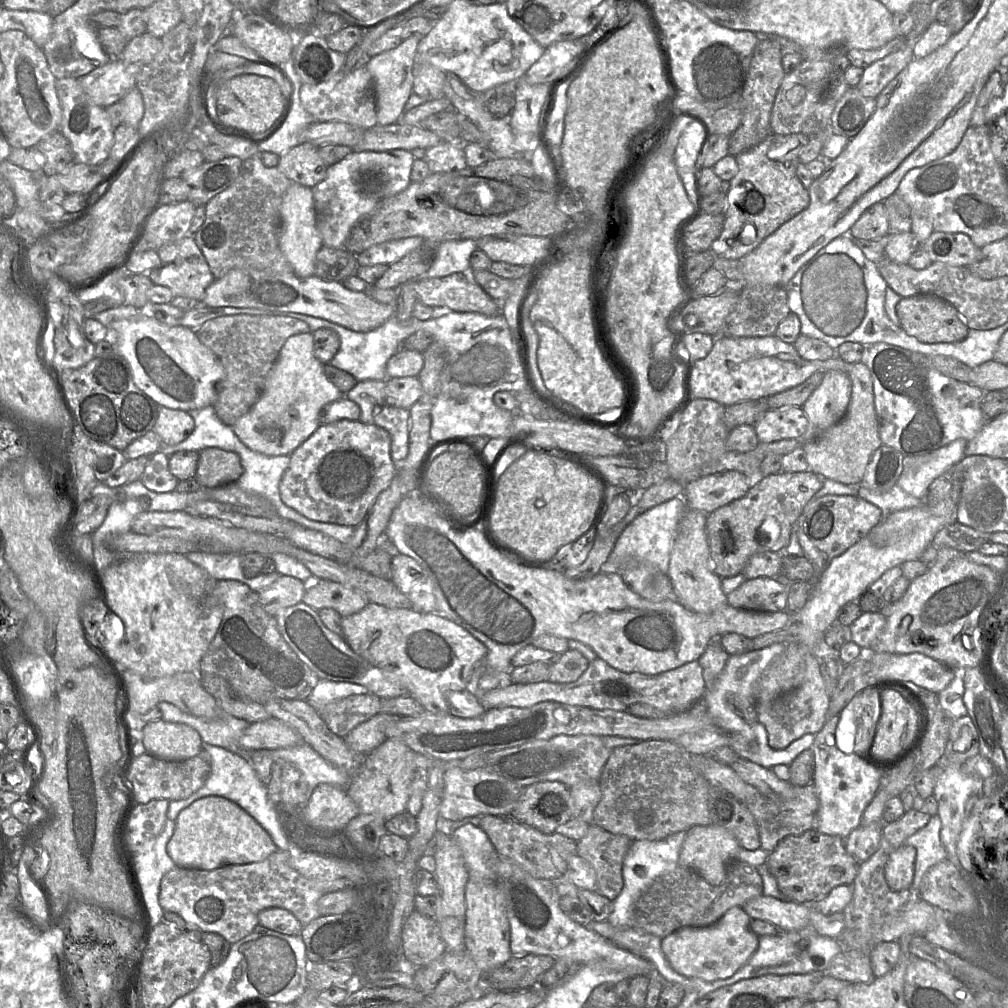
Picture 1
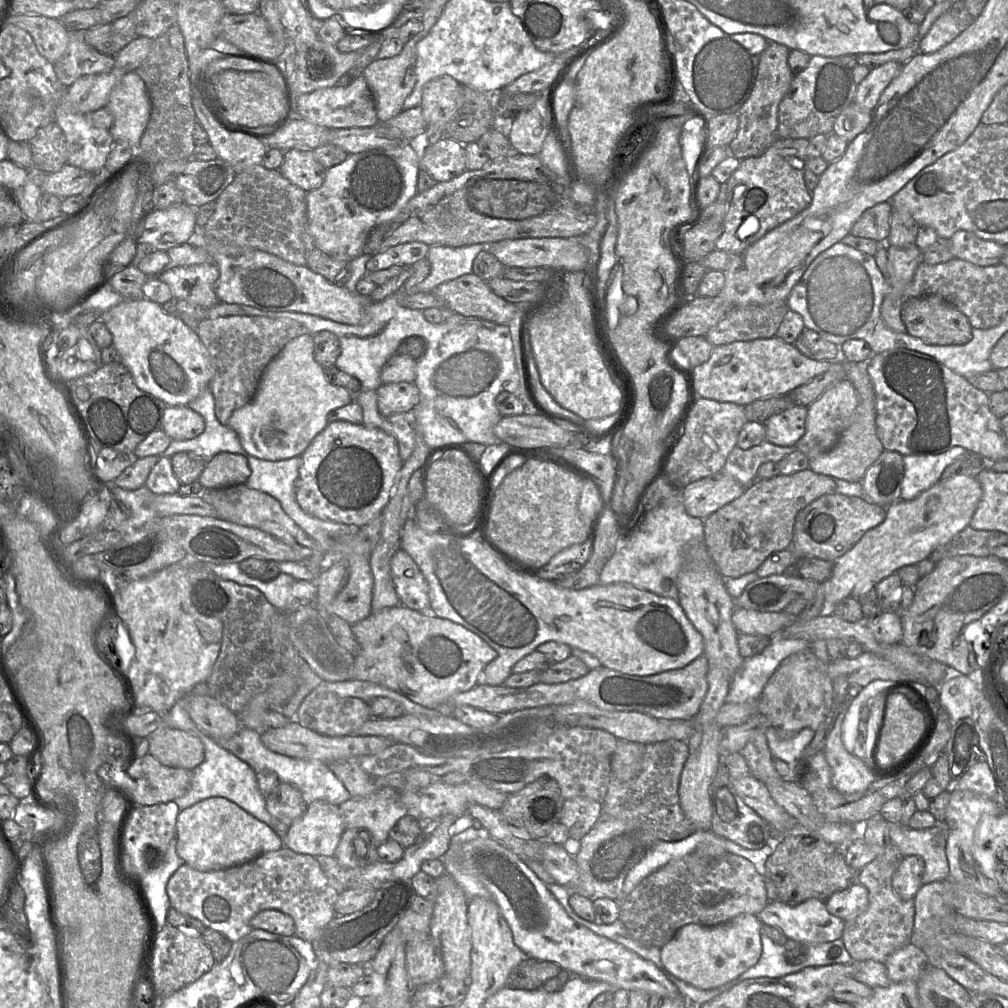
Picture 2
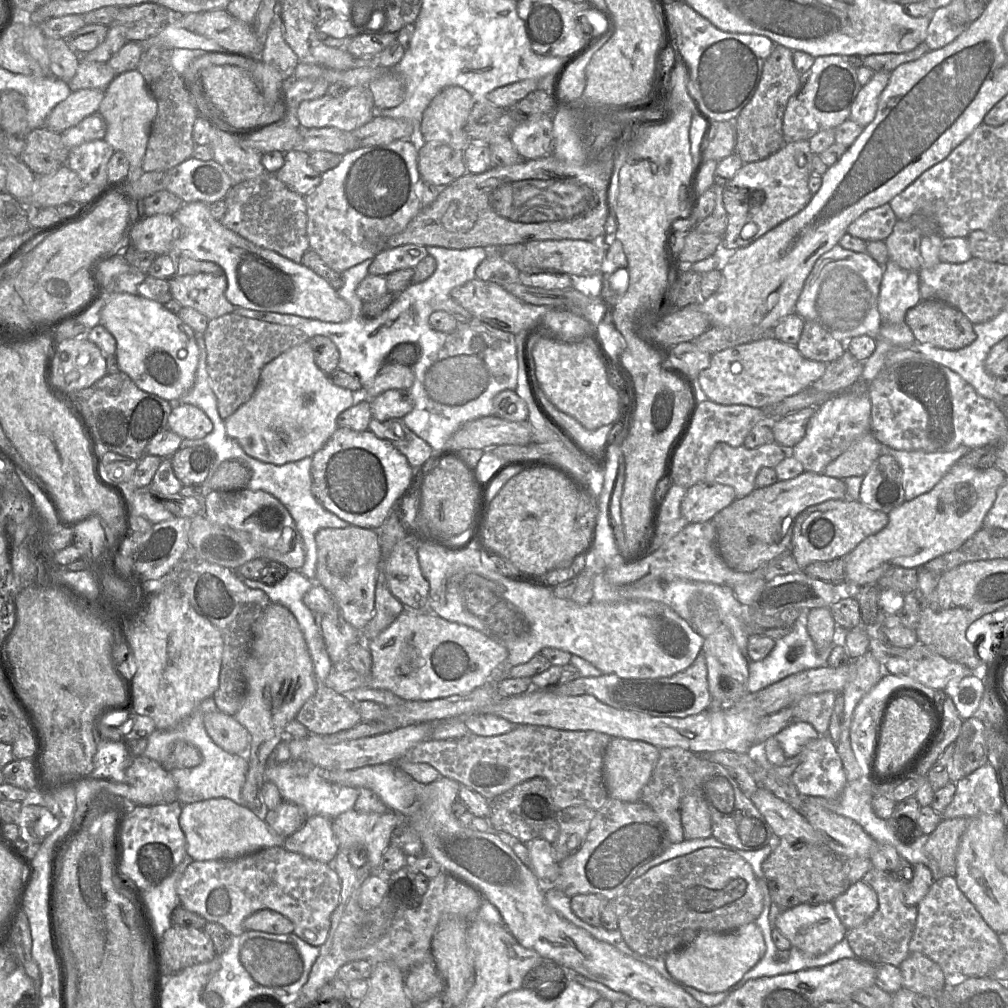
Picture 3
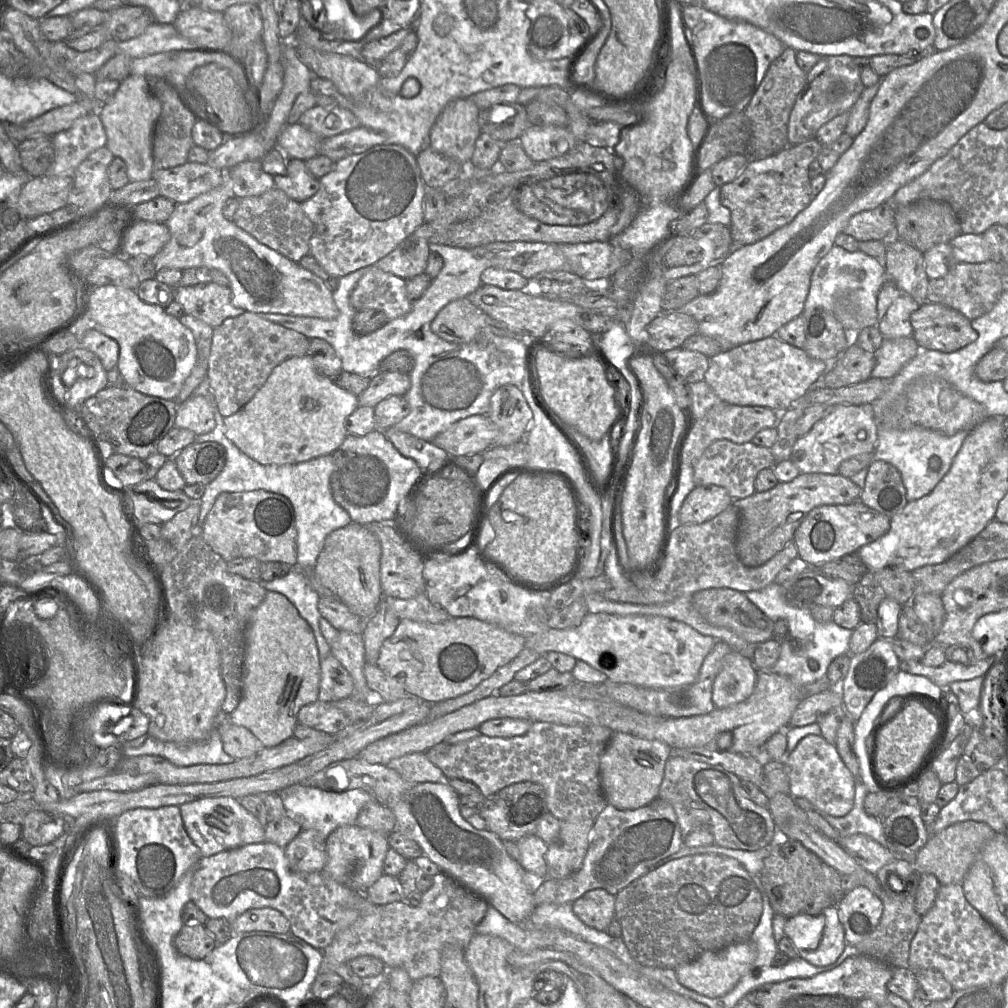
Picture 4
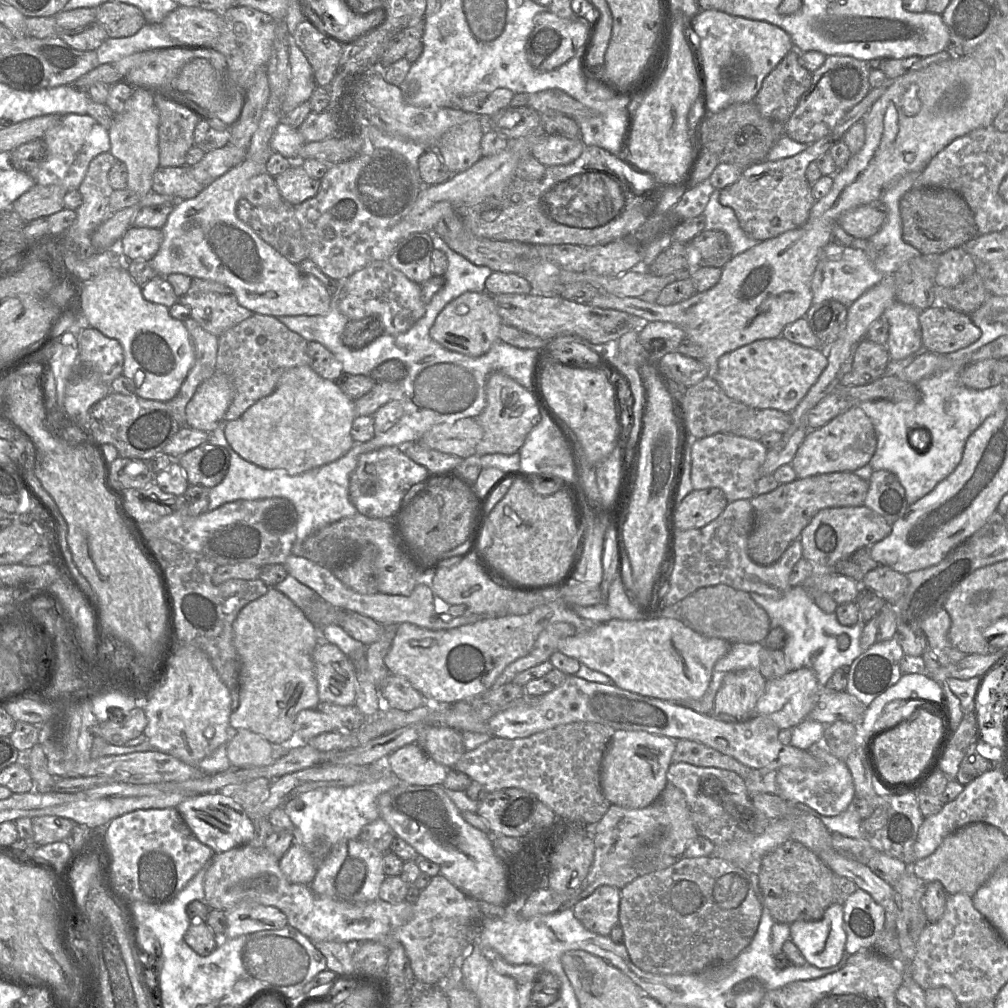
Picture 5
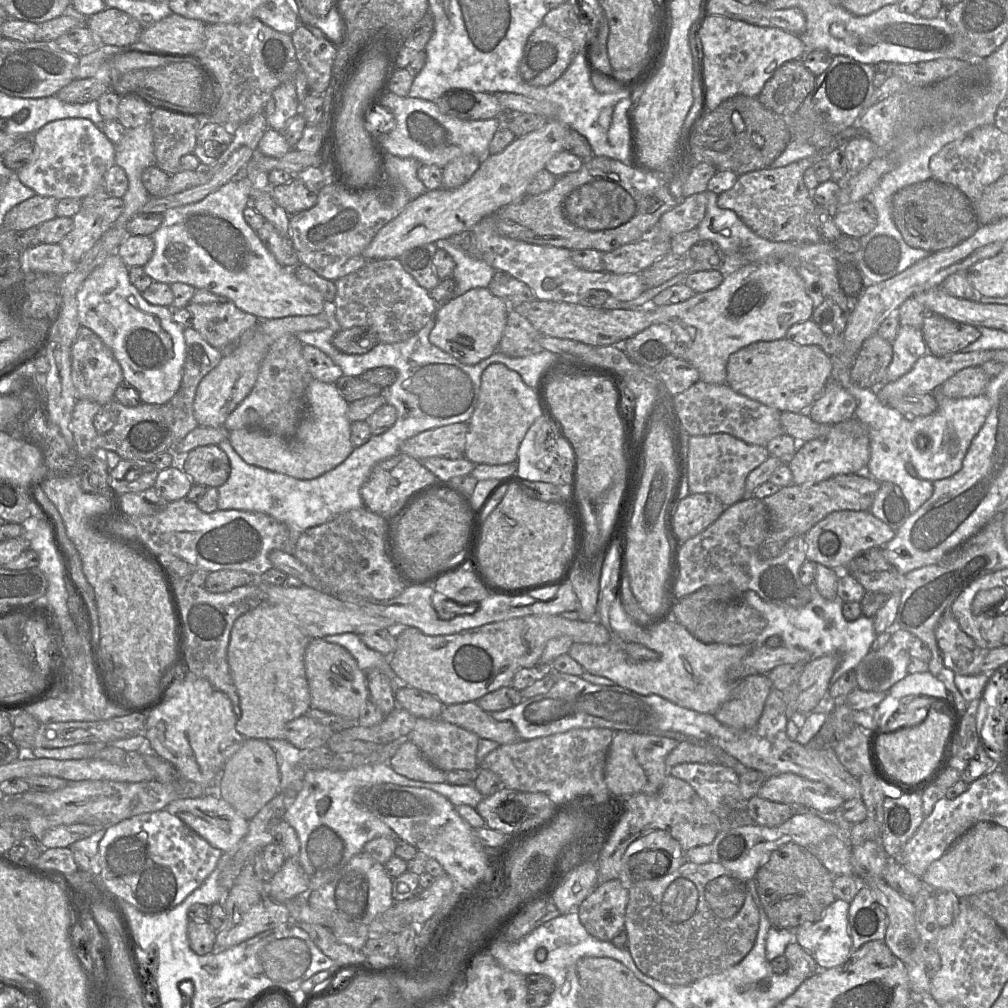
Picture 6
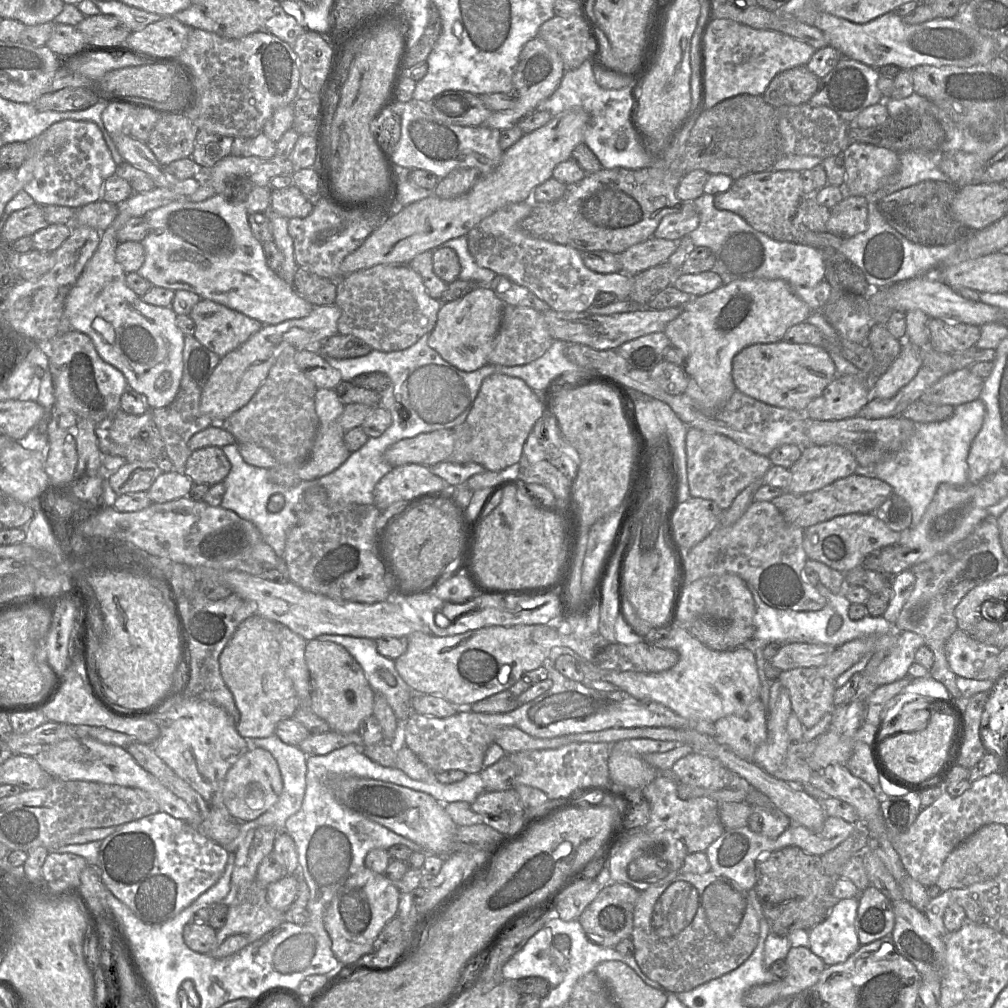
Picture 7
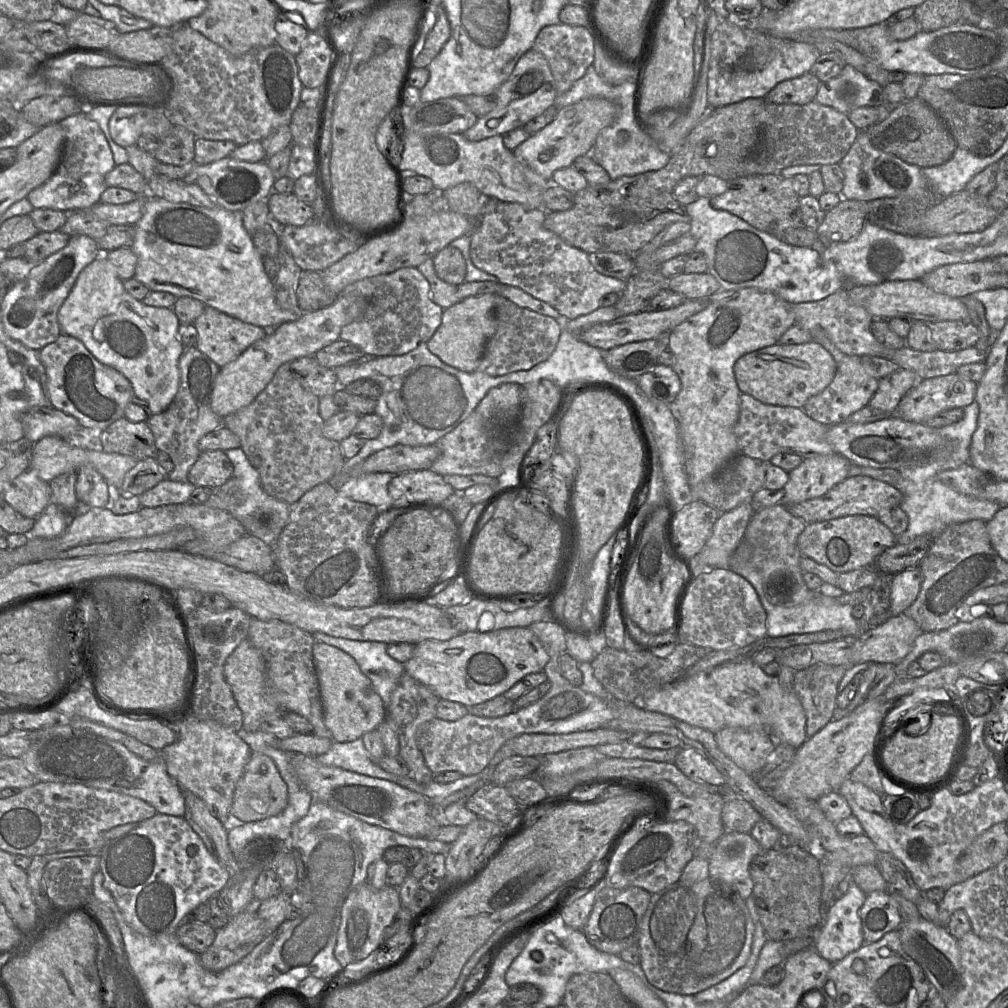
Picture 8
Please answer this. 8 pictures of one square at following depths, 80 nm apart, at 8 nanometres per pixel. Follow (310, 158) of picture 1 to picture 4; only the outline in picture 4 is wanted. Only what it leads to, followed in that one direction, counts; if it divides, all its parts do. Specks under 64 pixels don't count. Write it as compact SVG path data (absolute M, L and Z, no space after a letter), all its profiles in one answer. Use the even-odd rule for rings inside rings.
M289 158L284 174L274 175L275 187L291 199L302 203L317 193L320 179L308 169L306 161Z

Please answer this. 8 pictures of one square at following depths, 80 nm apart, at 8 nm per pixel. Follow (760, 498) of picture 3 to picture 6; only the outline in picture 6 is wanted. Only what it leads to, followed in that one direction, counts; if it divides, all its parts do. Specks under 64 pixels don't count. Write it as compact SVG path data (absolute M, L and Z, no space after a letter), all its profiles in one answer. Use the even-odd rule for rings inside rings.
M856 474L837 475L812 485L789 486L763 499L770 516L770 533L761 546L761 556L765 559L780 555L786 543L793 537L804 536L815 524L837 511L870 511L880 482Z

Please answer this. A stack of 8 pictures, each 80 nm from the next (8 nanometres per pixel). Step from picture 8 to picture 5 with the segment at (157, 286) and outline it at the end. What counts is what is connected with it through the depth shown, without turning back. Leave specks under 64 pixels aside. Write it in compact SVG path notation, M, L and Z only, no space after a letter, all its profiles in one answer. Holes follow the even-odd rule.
M244 159L207 185L196 197L178 201L162 227L163 241L150 264L161 277L181 273L220 283L231 289L239 305L256 314L273 317L325 315L330 310L332 300L326 287L316 277L302 272L298 265L289 262L236 215L237 203L244 198L244 187L253 176L267 172L266 164L256 159Z

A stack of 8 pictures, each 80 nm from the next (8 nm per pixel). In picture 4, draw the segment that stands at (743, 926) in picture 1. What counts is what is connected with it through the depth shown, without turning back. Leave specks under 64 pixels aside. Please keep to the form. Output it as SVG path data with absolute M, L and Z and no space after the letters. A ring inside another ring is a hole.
M749 940L720 951L707 951L675 970L678 982L701 995L714 998L729 992L747 973L757 956L755 944Z

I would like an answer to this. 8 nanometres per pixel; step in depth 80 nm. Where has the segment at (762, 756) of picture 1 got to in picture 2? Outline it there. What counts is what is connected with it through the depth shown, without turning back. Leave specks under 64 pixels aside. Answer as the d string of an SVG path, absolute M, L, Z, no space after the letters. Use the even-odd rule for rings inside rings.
M770 727L765 736L773 759L781 759L787 764L800 760L805 748L815 737L815 731L804 728L790 736L780 736L776 728Z

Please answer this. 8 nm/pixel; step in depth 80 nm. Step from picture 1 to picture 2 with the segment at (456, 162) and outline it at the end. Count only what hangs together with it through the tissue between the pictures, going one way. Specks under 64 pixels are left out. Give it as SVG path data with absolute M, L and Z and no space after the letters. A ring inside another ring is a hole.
M447 137L438 141L422 144L421 146L421 168L423 168L436 182L447 182L467 170L467 159L465 146L457 140Z

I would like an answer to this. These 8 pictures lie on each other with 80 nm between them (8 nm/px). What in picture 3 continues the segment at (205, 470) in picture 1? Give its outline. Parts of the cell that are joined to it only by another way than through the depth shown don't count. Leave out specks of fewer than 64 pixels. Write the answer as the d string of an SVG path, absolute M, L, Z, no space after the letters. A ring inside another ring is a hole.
M223 461L209 477L209 487L216 491L233 491L245 488L251 477L251 471L240 461Z

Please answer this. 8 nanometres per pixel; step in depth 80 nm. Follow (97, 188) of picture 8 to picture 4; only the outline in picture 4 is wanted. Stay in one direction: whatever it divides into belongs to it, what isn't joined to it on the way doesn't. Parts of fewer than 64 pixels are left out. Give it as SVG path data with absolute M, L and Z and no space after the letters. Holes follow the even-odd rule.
M96 113L76 119L66 130L52 136L55 161L46 175L74 177L76 168L92 152L106 146L104 125Z

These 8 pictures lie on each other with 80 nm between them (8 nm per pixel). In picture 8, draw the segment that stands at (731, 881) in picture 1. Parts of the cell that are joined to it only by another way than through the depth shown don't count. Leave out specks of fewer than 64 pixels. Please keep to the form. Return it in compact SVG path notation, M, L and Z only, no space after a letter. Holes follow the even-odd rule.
M710 877L693 883L679 880L651 895L637 943L640 966L653 986L669 993L695 995L746 964L754 930L746 901L729 886Z

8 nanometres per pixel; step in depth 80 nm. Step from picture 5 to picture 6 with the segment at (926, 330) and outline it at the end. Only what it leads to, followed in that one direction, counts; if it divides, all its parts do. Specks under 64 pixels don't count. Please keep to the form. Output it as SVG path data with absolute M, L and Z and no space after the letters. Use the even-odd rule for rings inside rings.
M930 313L924 319L921 331L928 353L935 356L958 353L981 335L973 325L935 313Z

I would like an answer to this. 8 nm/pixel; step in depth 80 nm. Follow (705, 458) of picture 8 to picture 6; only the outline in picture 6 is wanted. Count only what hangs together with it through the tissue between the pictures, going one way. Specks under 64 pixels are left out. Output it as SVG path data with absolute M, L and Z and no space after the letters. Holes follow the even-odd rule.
M758 262L725 276L717 288L695 293L683 302L663 306L651 303L631 310L658 314L658 323L670 327L675 339L689 349L689 362L698 370L700 380L725 384L731 354L755 342L785 338L792 325L812 317L814 308L803 279L791 263Z

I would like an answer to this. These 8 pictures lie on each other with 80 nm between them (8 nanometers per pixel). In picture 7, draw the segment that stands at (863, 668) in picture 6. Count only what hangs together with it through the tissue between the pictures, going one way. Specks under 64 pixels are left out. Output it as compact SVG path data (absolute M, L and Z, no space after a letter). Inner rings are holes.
M901 631L897 644L874 672L872 685L882 686L908 676L908 669L914 662L915 653L924 644L921 635L912 631Z

